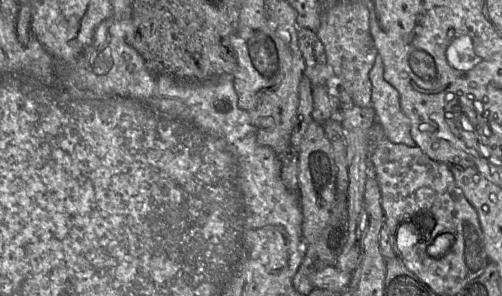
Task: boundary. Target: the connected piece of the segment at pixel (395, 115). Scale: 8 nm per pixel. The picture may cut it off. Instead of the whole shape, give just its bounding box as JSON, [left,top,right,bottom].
[369,54,417,146]

